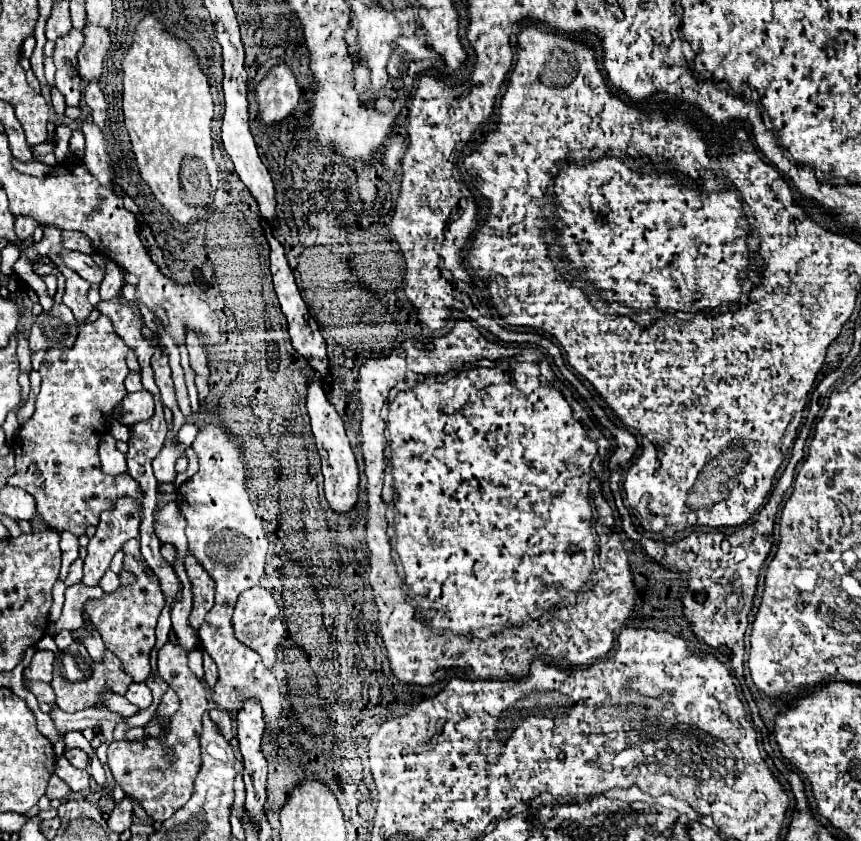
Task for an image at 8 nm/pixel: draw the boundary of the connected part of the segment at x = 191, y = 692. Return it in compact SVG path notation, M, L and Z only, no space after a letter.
M166 642L158 650L158 672L180 698L180 708L172 716L172 726L166 740L176 754L176 762L168 762L164 744L158 738L148 736L144 742L112 742L108 746L108 766L114 780L124 788L124 792L134 802L138 802L152 820L164 822L190 800L190 794L194 790L194 778L200 770L198 742L202 734L202 714L208 710L208 700L206 688L188 668L188 652L178 642Z

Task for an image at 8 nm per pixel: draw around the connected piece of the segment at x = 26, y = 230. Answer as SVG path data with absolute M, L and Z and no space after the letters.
M18 216L16 222L14 222L14 228L16 228L16 234L20 240L26 240L32 236L32 232L36 230L36 220L34 218L28 218L28 216Z

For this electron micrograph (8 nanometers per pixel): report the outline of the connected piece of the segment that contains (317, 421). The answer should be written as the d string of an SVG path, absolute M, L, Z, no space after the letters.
M314 378L308 384L306 408L308 408L310 420L312 420L312 432L314 432L314 438L316 438L316 448L318 448L318 454L322 458L322 474L324 474L324 494L326 494L326 500L330 502L330 506L332 506L332 510L336 514L348 514L358 504L358 482L360 482L358 464L356 464L356 458L352 454L348 436L344 432L342 418L336 414L334 406L328 402L326 392L322 388L322 382L318 378Z

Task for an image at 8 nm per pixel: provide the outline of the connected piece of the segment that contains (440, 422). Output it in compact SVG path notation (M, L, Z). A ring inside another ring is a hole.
M456 320L454 322L454 328L452 328L452 332L450 334L446 334L446 336L442 336L442 338L434 338L434 342L432 342L432 348L428 350L428 348L396 348L396 350L392 350L390 352L390 356L380 356L380 358L370 358L370 360L366 360L364 362L364 366L360 368L360 380L358 380L358 388L360 388L360 404L362 404L362 454L364 454L364 460L366 460L366 478L368 478L368 524L366 524L366 542L368 542L368 550L370 550L370 566L374 566L374 570L370 572L370 582L372 582L372 592L374 592L374 600L376 600L376 606L378 606L378 626L380 626L380 636L382 636L382 640L384 640L384 646L386 646L386 652L388 652L388 662L390 662L390 668L394 670L394 674L402 680L402 682L408 682L408 684L418 684L418 686L428 686L428 684L434 684L434 682L438 682L440 678L442 678L442 672L450 672L450 668L452 668L452 674L464 674L464 676L468 676L468 678L496 678L496 680L520 680L520 678L524 678L524 676L528 676L528 670L530 670L530 664L534 662L532 660L532 652L530 652L530 646L538 646L540 644L540 660L550 660L550 662L566 662L566 664L570 664L570 666L590 666L590 664L594 664L596 660L600 660L600 658L604 658L610 650L612 650L612 646L614 646L614 634L616 634L616 630L618 628L622 628L624 626L624 622L628 620L628 616L630 616L630 612L632 612L632 608L634 608L634 604L636 604L636 594L634 594L634 584L632 584L632 572L630 572L630 566L628 566L628 554L624 552L624 548L622 548L622 542L620 542L620 536L616 534L616 532L604 532L604 536L598 536L598 542L594 542L596 538L594 537L594 524L596 524L596 520L594 520L594 508L592 508L592 504L590 504L590 490L588 490L588 482L592 480L592 476L594 476L594 472L592 472L592 468L590 468L590 464L592 464L592 460L594 460L594 456L596 456L596 442L590 442L588 438L586 438L586 428L580 424L580 422L576 422L574 418L572 418L572 408L568 406L568 402L564 400L564 396L540 374L540 370L538 370L538 364L534 364L534 362L518 362L516 358L512 360L512 362L504 362L504 366L496 366L496 368L482 368L482 366L474 366L474 364L478 364L480 360L484 360L484 358L488 358L488 360L492 360L492 362L498 362L498 360L502 360L502 358L512 358L512 356L516 356L518 354L518 348L514 346L514 348L510 348L510 346L500 346L500 344L494 344L494 342L488 342L474 326L472 326L472 322L468 322L468 320ZM466 364L472 364L472 368L468 370L468 372L456 372L456 370L460 370L462 366L466 366ZM406 372L414 372L416 376L424 376L424 380L422 382L416 382L416 388L414 390L406 390L406 392L400 392L398 396L396 396L396 400L392 400L390 404L388 404L388 392L400 382L400 380L404 380L406 378ZM388 404L388 432L390 432L390 458L392 458L392 474L394 474L394 492L396 492L396 500L392 500L392 504L390 504L390 508L392 508L392 512L394 512L394 525L389 525L386 519L386 504L384 504L384 500L382 500L382 486L384 486L384 470L388 468L388 456L386 456L386 446L388 446L388 440L384 438L384 428L386 428L386 424L384 424L384 420L382 420L382 416L380 416L380 410L384 408ZM574 532L583 532L583 544L582 538L574 538ZM530 548L542 548L538 554L542 554L542 560L540 562L536 562L536 560L532 560L530 562ZM596 550L598 550L598 568L594 570L594 556L596 556ZM434 630L450 630L450 632L454 632L454 634L438 634L438 632L434 632Z

